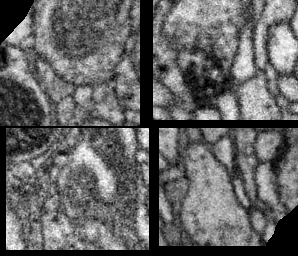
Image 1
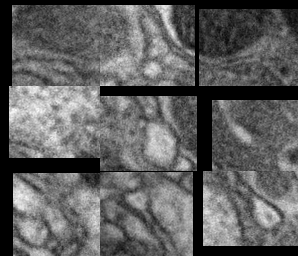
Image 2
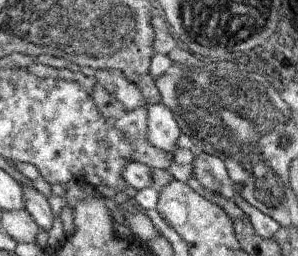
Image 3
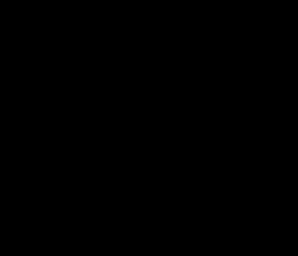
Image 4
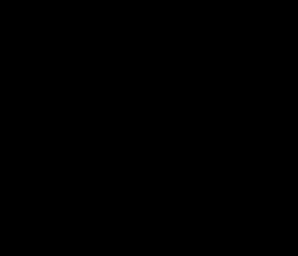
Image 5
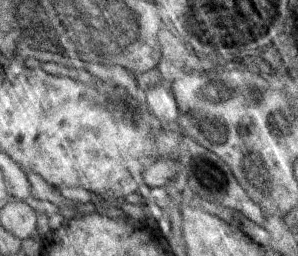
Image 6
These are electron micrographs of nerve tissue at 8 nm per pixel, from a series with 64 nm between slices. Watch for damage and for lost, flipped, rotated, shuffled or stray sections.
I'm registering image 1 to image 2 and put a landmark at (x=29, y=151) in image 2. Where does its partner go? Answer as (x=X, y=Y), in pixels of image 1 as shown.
(x=251, y=30)

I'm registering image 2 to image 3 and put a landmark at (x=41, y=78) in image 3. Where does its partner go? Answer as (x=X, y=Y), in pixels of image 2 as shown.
(x=52, y=82)

